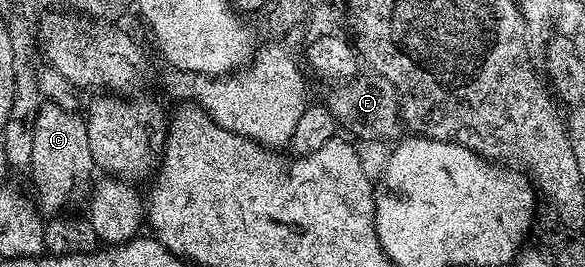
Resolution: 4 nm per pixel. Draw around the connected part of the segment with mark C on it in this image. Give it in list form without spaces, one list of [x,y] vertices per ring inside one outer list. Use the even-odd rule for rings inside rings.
[[[51,103],[43,104],[36,115],[32,159],[28,167],[30,171],[34,171],[34,177],[38,180],[36,204],[43,214],[61,214],[69,210],[66,208],[73,201],[80,200],[82,196],[83,200],[92,185],[90,172],[95,172],[96,169],[83,114]]]

